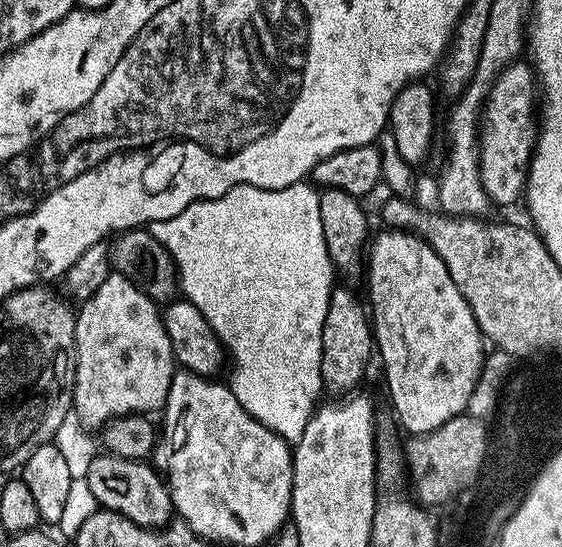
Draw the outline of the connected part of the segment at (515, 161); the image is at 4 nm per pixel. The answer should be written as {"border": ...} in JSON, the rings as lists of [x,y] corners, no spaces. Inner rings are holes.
{"border":[[[524,61],[510,63],[500,72],[499,77],[492,83],[482,108],[482,130],[478,135],[480,180],[489,200],[500,207],[510,206],[519,195],[521,198],[526,187],[526,168],[530,163],[530,152],[533,150],[534,140],[538,134],[538,131],[528,131],[528,127],[534,122],[534,104],[538,99],[538,76],[535,70],[527,62],[525,63]]]}

